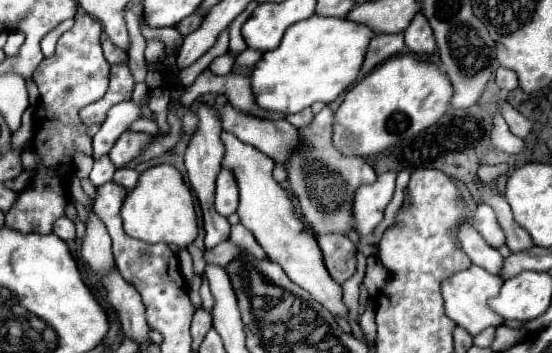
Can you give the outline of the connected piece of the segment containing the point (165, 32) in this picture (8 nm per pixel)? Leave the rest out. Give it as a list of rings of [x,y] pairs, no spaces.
[[[140,19],[140,29],[144,39],[158,39],[164,43],[166,47],[166,55],[174,55],[178,51],[178,47],[182,45],[184,37],[174,29],[174,27],[150,27]]]

